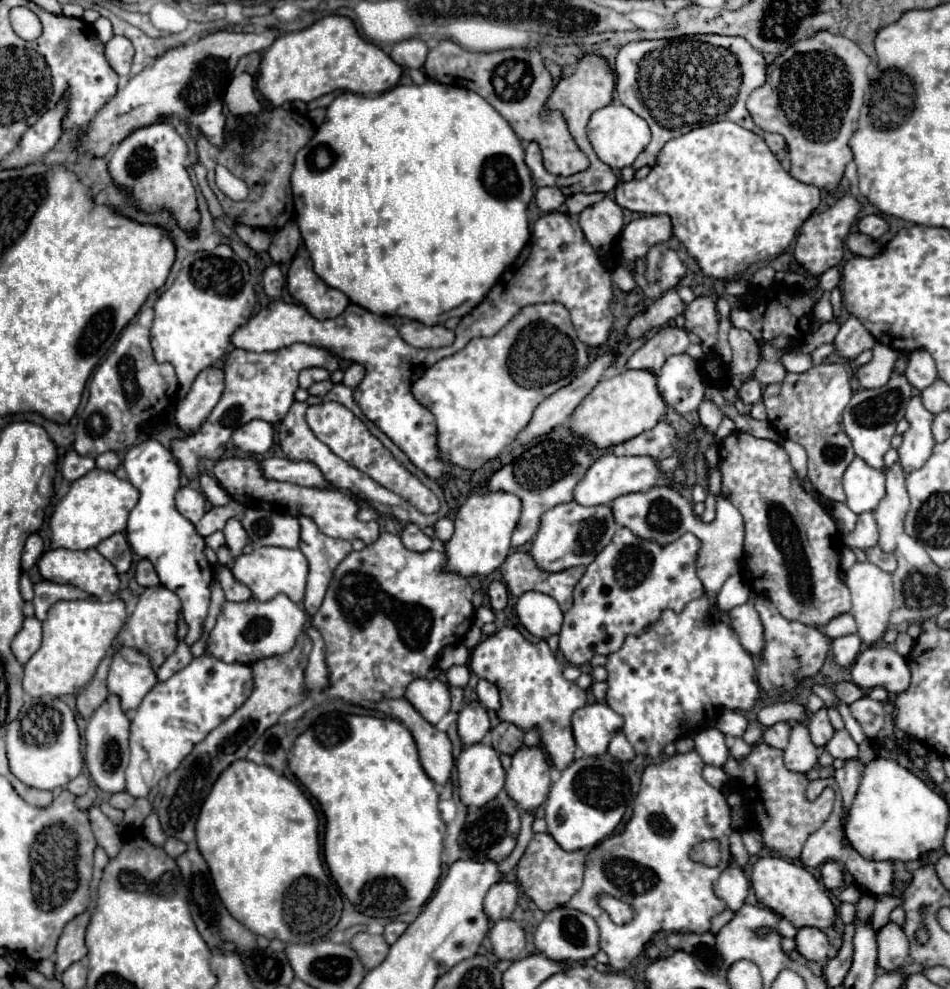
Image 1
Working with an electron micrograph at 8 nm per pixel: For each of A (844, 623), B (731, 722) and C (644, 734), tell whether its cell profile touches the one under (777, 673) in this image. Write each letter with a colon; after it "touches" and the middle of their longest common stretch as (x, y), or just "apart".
A: touches (824, 634)
B: apart
C: touches (755, 677)

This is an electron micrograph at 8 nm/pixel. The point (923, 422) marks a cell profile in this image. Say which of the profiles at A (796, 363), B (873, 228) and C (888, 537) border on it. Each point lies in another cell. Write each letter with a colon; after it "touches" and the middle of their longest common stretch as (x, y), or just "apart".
A: apart
B: apart
C: touches (901, 467)

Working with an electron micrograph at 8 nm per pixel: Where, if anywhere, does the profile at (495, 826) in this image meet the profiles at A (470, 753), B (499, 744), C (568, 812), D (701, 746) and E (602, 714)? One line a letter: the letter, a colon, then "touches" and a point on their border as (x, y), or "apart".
A: touches (487, 802)
B: apart
C: apart
D: apart
E: apart

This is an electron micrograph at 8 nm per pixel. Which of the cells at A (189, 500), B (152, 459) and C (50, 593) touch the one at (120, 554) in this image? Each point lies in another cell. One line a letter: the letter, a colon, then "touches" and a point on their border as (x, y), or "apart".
A: apart
B: touches (128, 544)
C: apart

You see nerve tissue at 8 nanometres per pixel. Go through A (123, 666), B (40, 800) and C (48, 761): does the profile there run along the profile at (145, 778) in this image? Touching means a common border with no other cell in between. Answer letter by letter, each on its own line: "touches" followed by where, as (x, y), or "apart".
A: touches (143, 698)
B: apart
C: apart

